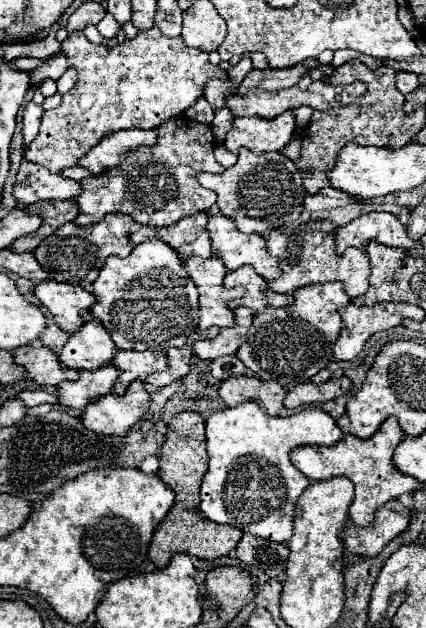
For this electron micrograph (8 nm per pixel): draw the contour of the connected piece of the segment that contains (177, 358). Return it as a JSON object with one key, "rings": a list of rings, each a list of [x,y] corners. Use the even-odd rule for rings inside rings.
{"rings":[[[192,342],[184,344],[182,348],[168,348],[166,350],[168,370],[156,372],[156,374],[148,376],[146,384],[154,384],[154,386],[162,388],[162,386],[168,386],[168,384],[172,384],[176,380],[182,380],[190,372],[190,368],[192,368],[192,358],[194,358],[192,348],[194,348]]]}

